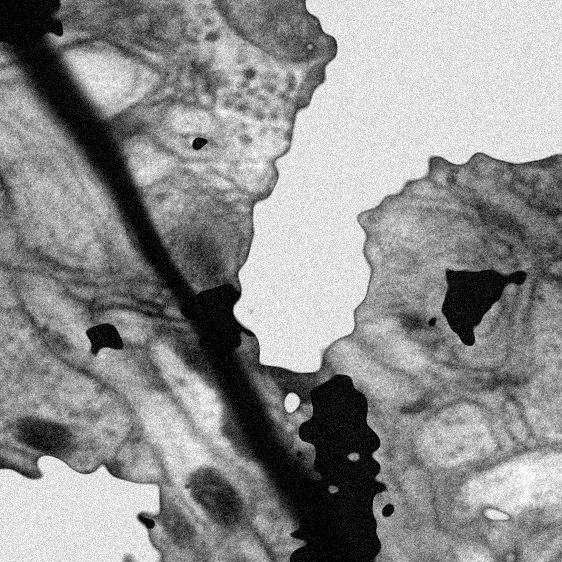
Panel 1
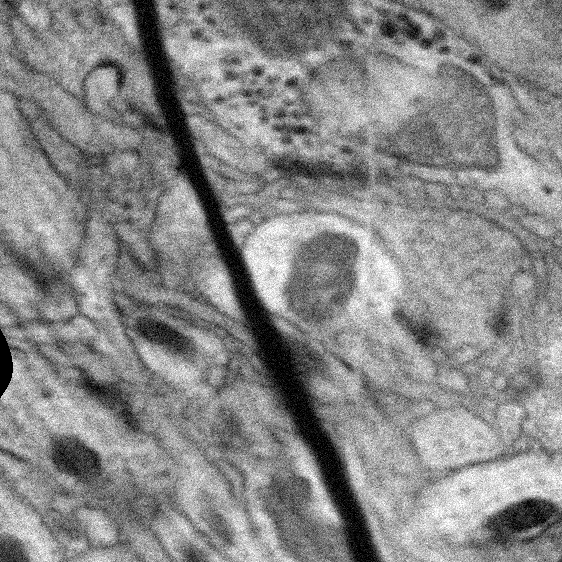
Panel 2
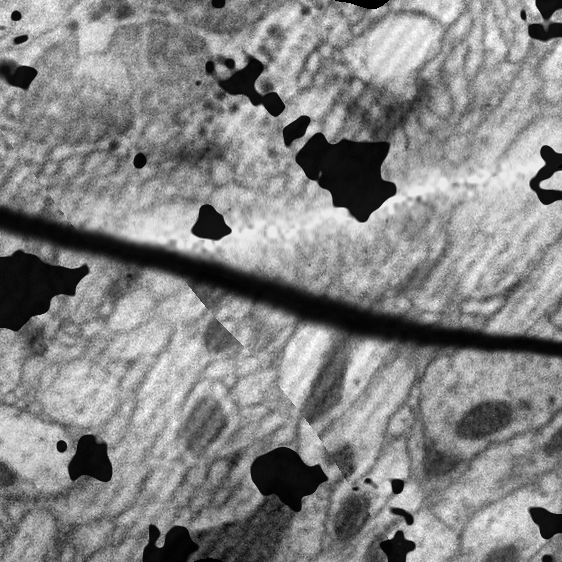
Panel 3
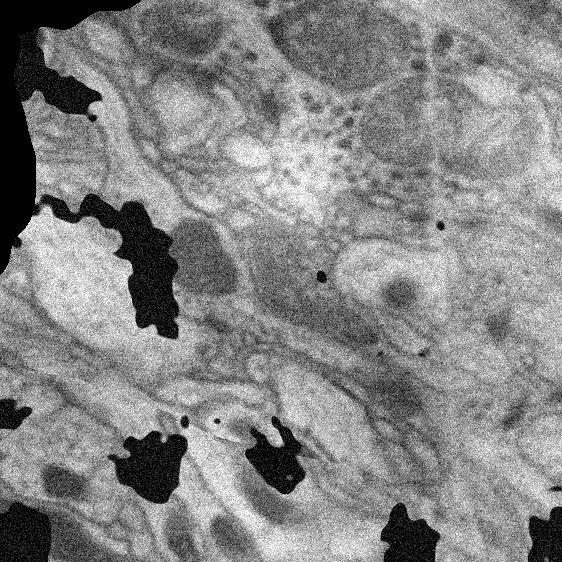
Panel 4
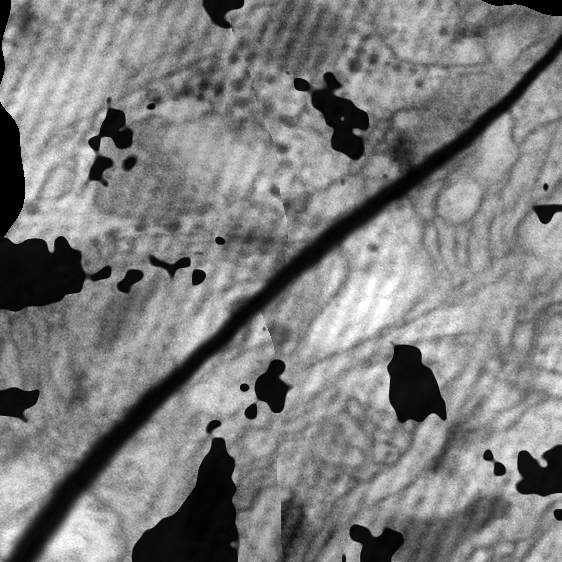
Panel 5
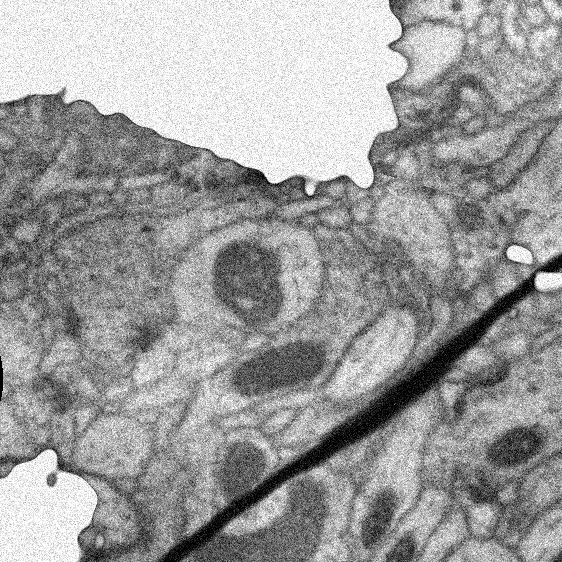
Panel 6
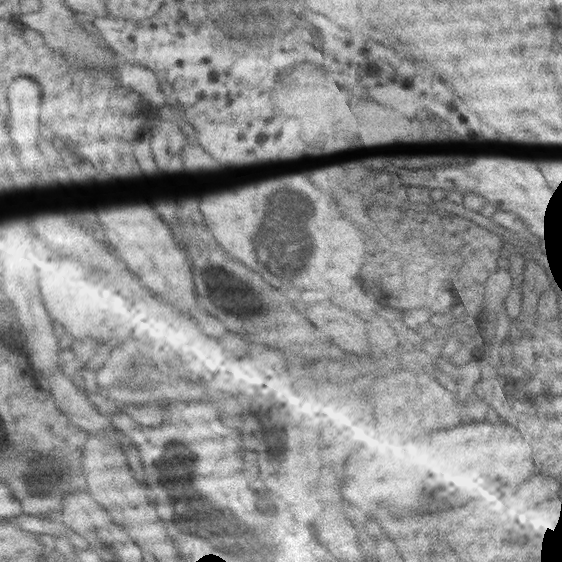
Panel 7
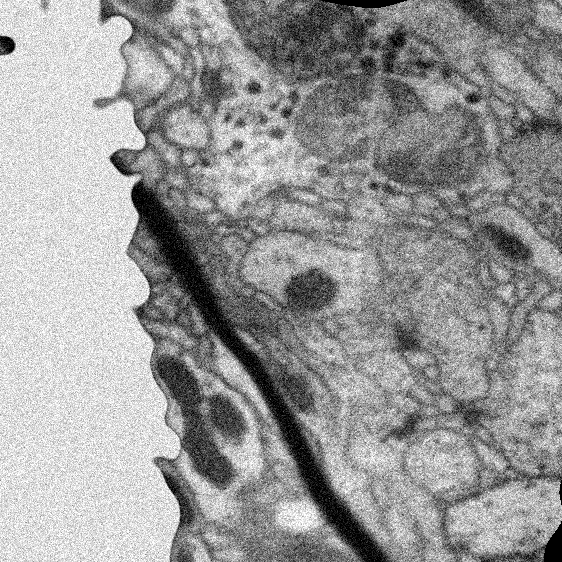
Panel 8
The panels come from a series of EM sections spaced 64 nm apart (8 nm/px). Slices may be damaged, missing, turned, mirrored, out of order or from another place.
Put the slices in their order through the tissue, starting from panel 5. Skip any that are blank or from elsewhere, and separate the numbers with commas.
5, 7, 2, 6, 3, 1, 8, 4

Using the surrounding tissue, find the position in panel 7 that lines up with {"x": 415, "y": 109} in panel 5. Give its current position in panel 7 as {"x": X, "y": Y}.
{"x": 135, "y": 66}

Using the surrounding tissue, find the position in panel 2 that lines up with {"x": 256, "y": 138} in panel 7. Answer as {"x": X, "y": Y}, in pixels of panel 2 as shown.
{"x": 292, "y": 129}

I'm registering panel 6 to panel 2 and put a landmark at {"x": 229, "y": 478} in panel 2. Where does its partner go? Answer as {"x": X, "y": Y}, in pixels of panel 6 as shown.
{"x": 364, "y": 475}

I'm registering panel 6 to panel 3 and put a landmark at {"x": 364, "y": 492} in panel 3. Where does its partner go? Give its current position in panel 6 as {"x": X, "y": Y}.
{"x": 415, "y": 523}

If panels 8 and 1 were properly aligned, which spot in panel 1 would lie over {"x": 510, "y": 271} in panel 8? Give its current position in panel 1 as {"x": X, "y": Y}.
{"x": 507, "y": 245}

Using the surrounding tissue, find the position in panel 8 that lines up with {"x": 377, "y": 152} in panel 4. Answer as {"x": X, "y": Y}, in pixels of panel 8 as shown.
{"x": 309, "y": 146}

